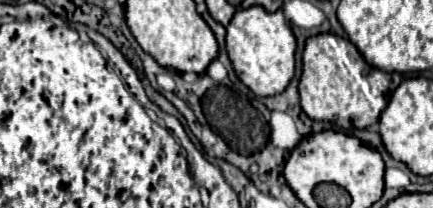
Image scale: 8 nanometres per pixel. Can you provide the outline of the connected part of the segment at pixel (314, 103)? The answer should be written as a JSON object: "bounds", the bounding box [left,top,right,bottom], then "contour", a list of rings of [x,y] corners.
{"bounds":[300,33,400,129],"contour":[[[322,33],[310,37],[302,57],[300,77],[300,105],[302,111],[314,121],[328,121],[340,129],[368,129],[378,123],[380,113],[386,109],[392,91],[400,85],[398,73],[384,73],[364,61],[360,51],[342,37]]]}

